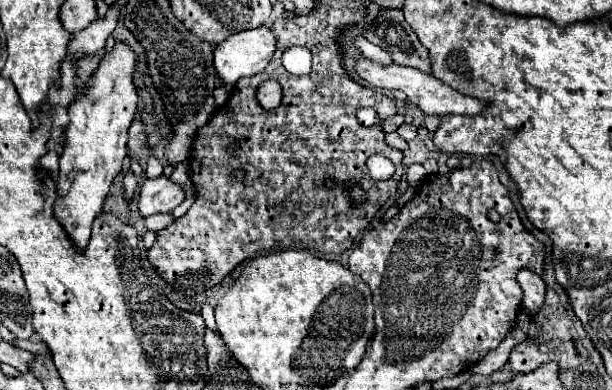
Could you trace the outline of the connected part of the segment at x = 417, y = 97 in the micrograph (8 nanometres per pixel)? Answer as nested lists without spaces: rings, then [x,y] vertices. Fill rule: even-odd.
[[[360,56],[356,60],[356,74],[362,80],[370,82],[374,88],[402,90],[408,96],[408,100],[426,114],[438,114],[438,116],[444,116],[444,114],[468,114],[468,116],[474,116],[474,114],[480,114],[486,108],[484,102],[454,92],[448,84],[444,84],[442,80],[436,80],[432,74],[424,74],[424,72],[408,68],[408,66],[398,66],[398,64],[384,66],[384,64],[378,64],[378,62],[372,62],[372,60]]]

